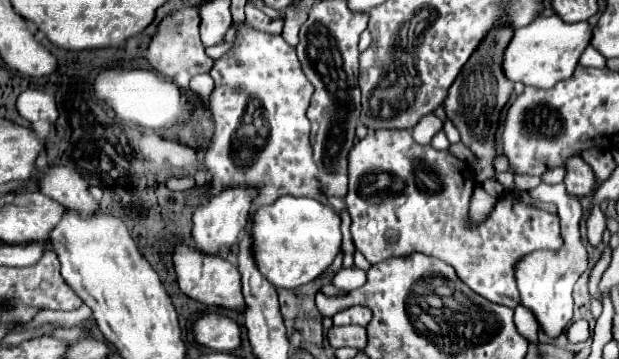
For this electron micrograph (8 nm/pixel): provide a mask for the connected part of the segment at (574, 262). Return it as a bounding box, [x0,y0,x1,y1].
[514,183,588,337]

